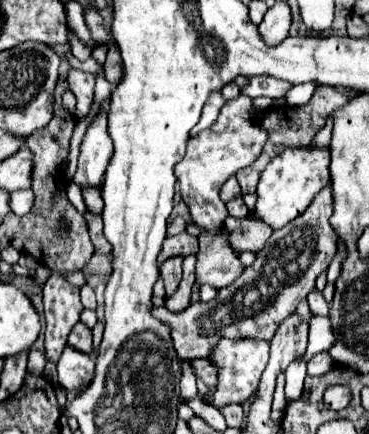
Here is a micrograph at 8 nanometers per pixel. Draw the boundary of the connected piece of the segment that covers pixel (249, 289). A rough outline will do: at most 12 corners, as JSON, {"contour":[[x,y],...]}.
{"contour":[[327,184],[255,262],[171,326],[179,358],[271,340],[335,256]]}

